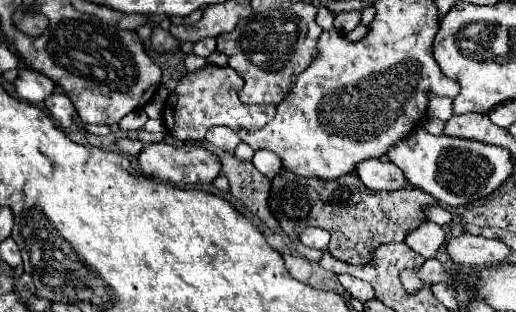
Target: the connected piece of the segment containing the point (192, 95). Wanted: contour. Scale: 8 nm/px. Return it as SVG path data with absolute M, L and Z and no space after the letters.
M206 65L200 71L188 73L180 79L178 87L168 95L162 121L166 131L182 141L202 141L206 131L216 125L226 125L232 129L260 129L270 123L276 115L276 105L244 105L238 99L240 89L244 87L242 77L232 67Z

